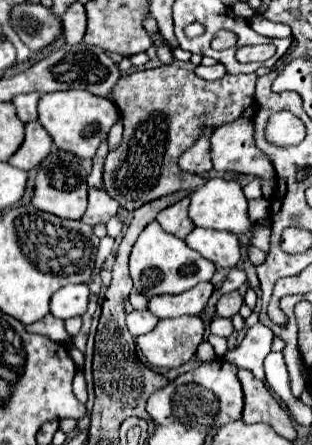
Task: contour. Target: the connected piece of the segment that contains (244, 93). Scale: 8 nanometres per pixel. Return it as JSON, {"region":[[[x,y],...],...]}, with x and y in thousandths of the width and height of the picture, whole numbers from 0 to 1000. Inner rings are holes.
{"region":[[[561,144],[452,157],[388,171],[356,207],[394,252],[394,319],[375,337],[349,342],[337,360],[330,409],[343,436],[426,476],[446,463],[554,436],[619,431],[644,422],[663,400],[587,387],[567,373],[574,351],[625,324],[651,283],[702,288],[772,261],[811,234],[824,166],[715,171],[708,180],[625,184],[625,166]]]}

